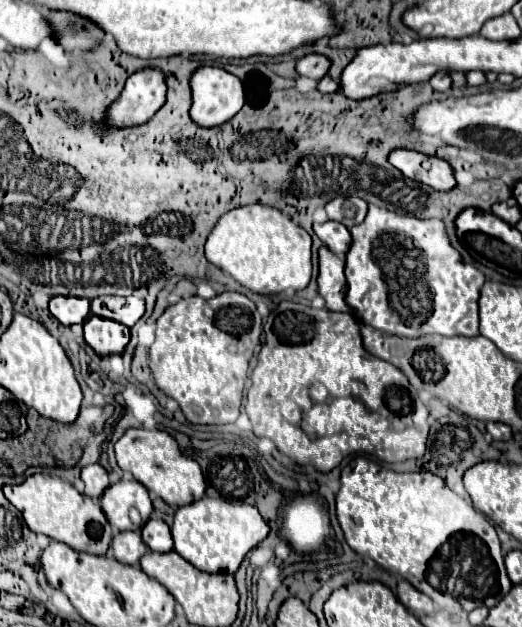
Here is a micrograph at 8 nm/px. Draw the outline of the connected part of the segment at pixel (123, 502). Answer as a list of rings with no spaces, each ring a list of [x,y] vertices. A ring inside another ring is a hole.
[[[119,480],[101,496],[101,510],[107,516],[107,520],[119,528],[119,530],[139,530],[153,512],[153,504],[149,498],[149,492],[141,486],[137,480]],[[137,508],[141,512],[141,524],[135,526],[129,520],[129,510]]]

